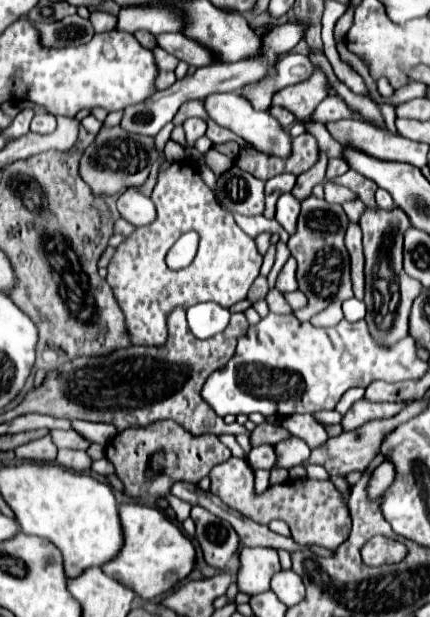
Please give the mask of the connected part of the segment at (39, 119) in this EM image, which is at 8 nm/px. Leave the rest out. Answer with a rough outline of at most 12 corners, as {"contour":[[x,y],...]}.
{"contour":[[35,114],[31,132],[51,134],[57,122],[53,114]]}

